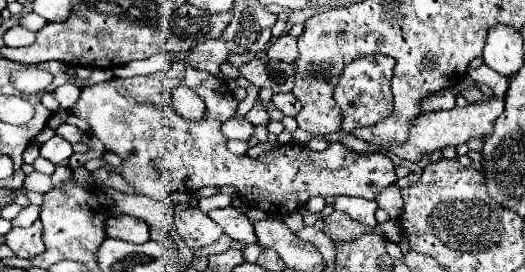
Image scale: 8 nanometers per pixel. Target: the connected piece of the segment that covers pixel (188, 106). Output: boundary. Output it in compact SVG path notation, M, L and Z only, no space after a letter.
M178 86L170 94L172 94L172 106L182 118L188 118L188 120L202 118L204 102L194 90L190 90L186 86Z

